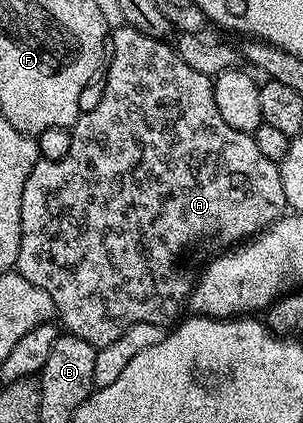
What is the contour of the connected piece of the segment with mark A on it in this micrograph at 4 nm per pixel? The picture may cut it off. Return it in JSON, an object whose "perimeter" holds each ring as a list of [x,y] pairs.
{"perimeter":[[[123,24],[113,27],[109,31],[108,42],[112,49],[105,67],[106,83],[102,86],[102,95],[90,111],[87,109],[79,113],[77,122],[70,130],[72,148],[68,148],[68,156],[60,160],[39,157],[24,184],[24,196],[20,200],[22,235],[16,267],[16,272],[24,276],[28,284],[36,284],[36,288],[44,288],[44,292],[52,296],[57,321],[64,327],[65,333],[80,336],[80,340],[88,340],[88,344],[95,348],[112,344],[112,340],[124,336],[124,332],[128,332],[132,324],[166,324],[170,313],[178,306],[177,300],[170,297],[182,286],[182,262],[188,261],[189,258],[194,262],[204,261],[203,263],[213,259],[219,252],[243,240],[249,240],[258,231],[271,226],[287,209],[284,188],[280,185],[278,163],[268,160],[268,156],[260,153],[253,134],[240,132],[224,121],[224,116],[220,116],[220,108],[216,108],[214,83],[208,76],[188,68],[188,64],[180,60],[177,49],[171,43],[169,46],[169,41],[144,36],[144,32],[131,26]]]}

